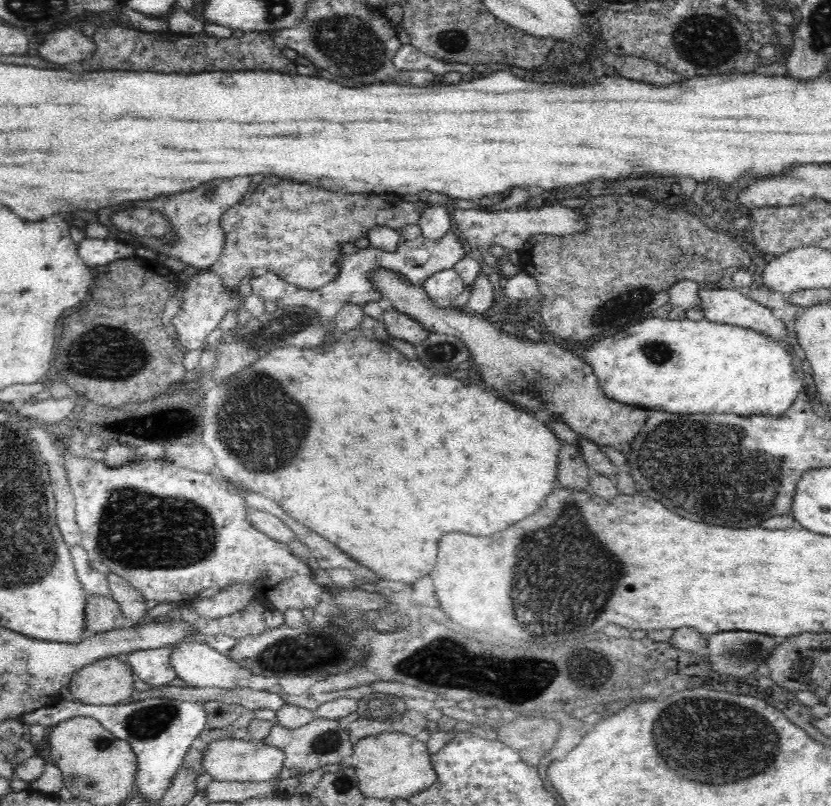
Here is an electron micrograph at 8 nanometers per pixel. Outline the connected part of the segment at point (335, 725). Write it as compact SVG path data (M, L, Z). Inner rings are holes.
M316 716L308 724L298 728L284 728L276 723L263 741L270 746L282 749L286 753L284 766L298 769L300 776L321 766L343 763L345 758L353 755L353 744L350 741L348 726L340 724L338 720Z

